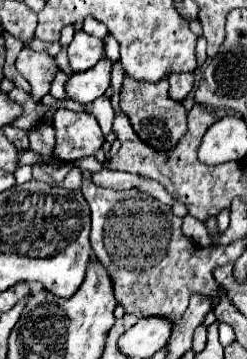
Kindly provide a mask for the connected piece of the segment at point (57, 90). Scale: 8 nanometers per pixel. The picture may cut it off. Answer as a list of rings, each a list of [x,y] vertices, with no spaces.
[[[60,71],[60,73],[56,73],[56,79],[54,79],[54,85],[52,85],[52,89],[50,89],[50,95],[54,97],[54,99],[70,99],[68,95],[66,95],[66,89],[64,89],[64,85],[66,85],[66,75]]]

